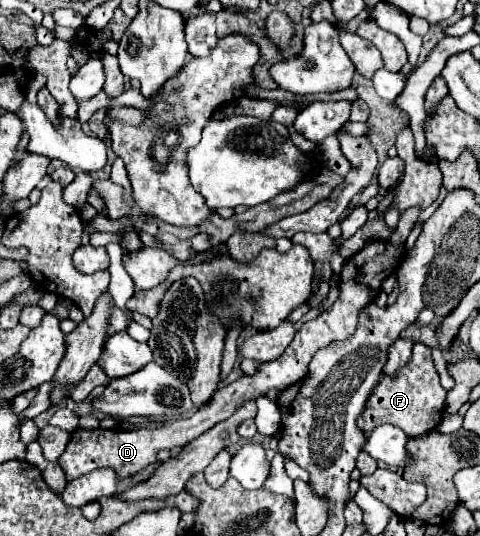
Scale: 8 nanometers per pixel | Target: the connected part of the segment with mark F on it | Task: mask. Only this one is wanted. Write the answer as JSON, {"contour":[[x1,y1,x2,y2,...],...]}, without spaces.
{"contour":[[416,343,412,351,414,353,410,361,406,363,406,367,398,369,398,375,394,377,382,375,380,383,372,389,366,401,366,409,362,411,362,417,356,421,358,429,362,429,364,433,370,433,378,425,392,423,400,427,408,437,418,437,436,429,438,423,442,421,446,391,442,389,440,377,434,369,432,351,424,343]]}

